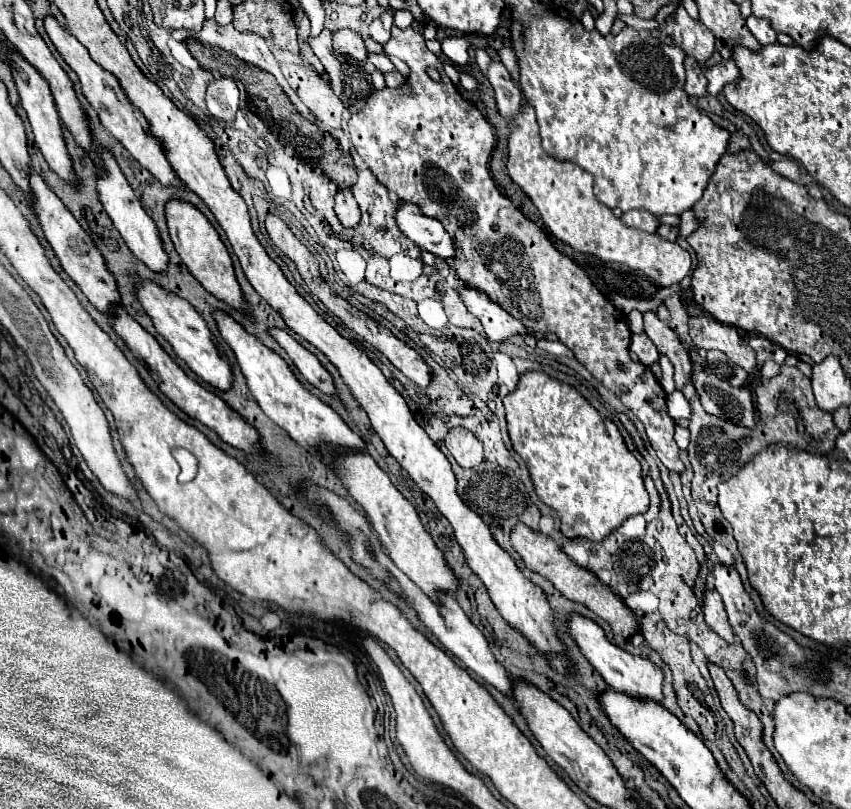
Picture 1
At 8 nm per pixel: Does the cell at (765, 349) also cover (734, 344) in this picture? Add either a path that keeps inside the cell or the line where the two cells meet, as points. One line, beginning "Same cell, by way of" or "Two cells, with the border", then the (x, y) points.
Two cells, with the border (748, 341), (749, 346), (751, 346), (753, 350), (756, 350), (757, 364), (759, 369)

